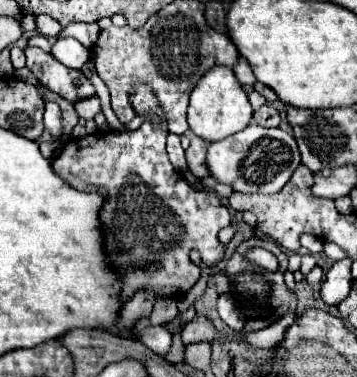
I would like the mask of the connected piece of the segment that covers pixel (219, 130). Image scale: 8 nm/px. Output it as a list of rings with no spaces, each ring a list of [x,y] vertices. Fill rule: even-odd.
[[[229,68],[209,70],[191,92],[189,128],[193,130],[195,136],[203,138],[205,142],[217,142],[217,140],[237,134],[251,122],[251,116],[253,116],[253,108],[247,100],[247,94],[243,92],[233,70],[229,70]]]

